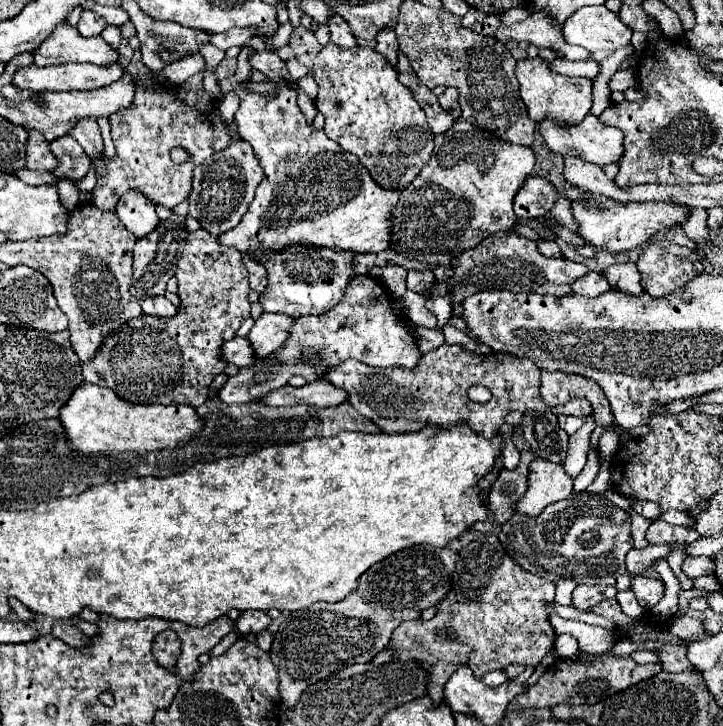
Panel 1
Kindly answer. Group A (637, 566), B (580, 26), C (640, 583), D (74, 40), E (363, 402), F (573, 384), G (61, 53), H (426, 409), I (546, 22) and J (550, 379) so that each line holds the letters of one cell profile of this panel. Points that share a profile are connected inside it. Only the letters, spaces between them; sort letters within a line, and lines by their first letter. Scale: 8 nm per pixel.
A
B
C
D G
E H
F J
I

